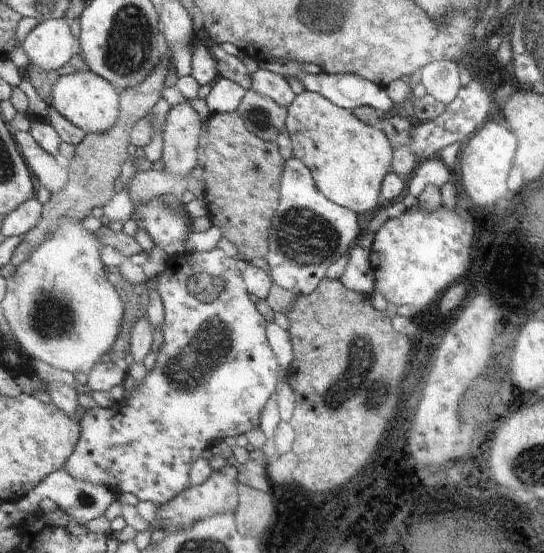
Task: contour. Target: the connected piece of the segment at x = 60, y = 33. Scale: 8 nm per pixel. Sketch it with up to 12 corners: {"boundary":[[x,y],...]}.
{"boundary":[[65,18],[39,24],[20,44],[29,66],[55,72],[74,57]]}

